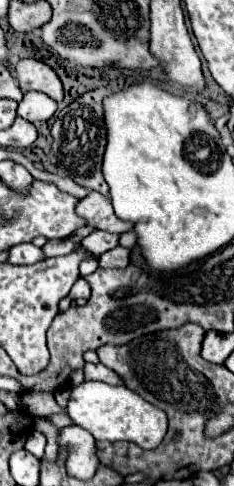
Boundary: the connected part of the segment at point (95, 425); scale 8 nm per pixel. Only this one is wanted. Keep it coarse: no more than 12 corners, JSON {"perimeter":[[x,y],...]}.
{"perimeter":[[125,385],[73,387],[67,413],[97,441],[155,449],[167,415]]}

